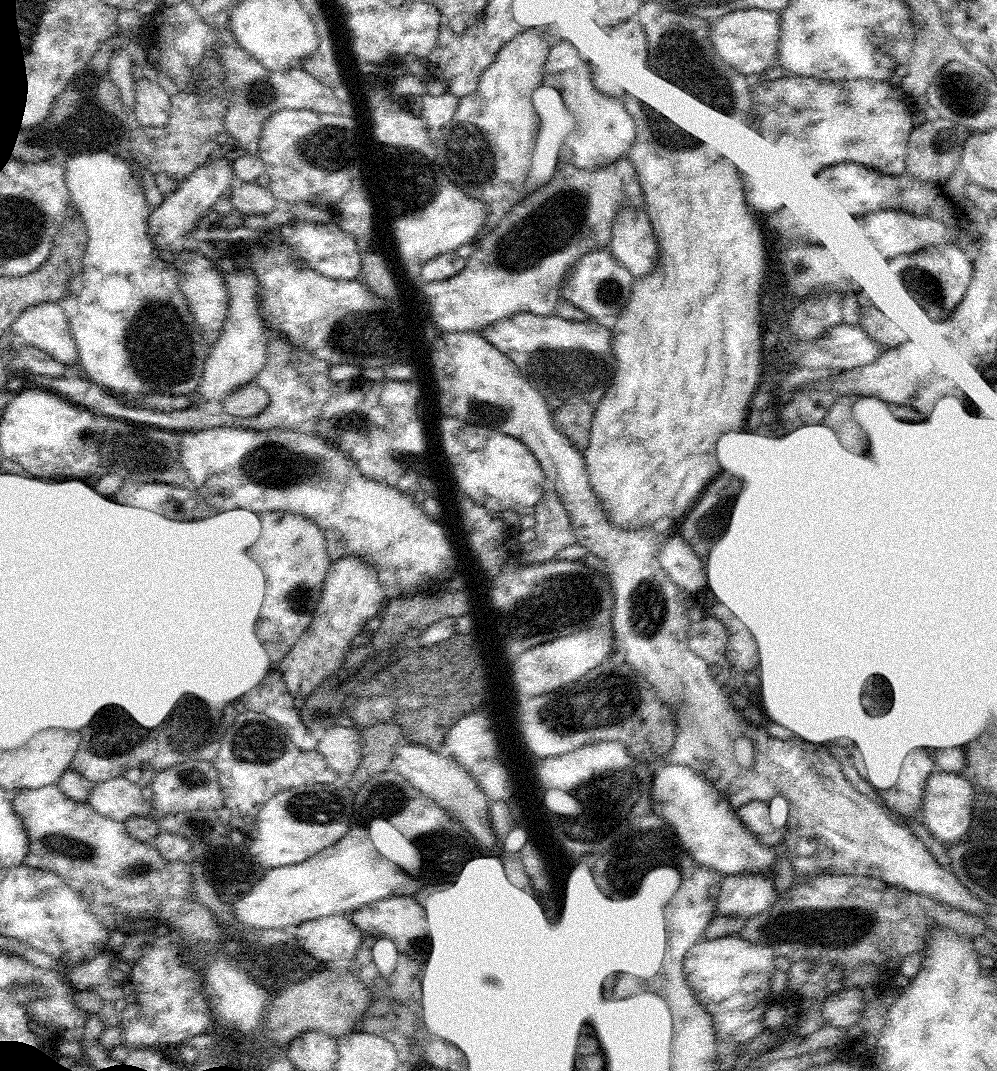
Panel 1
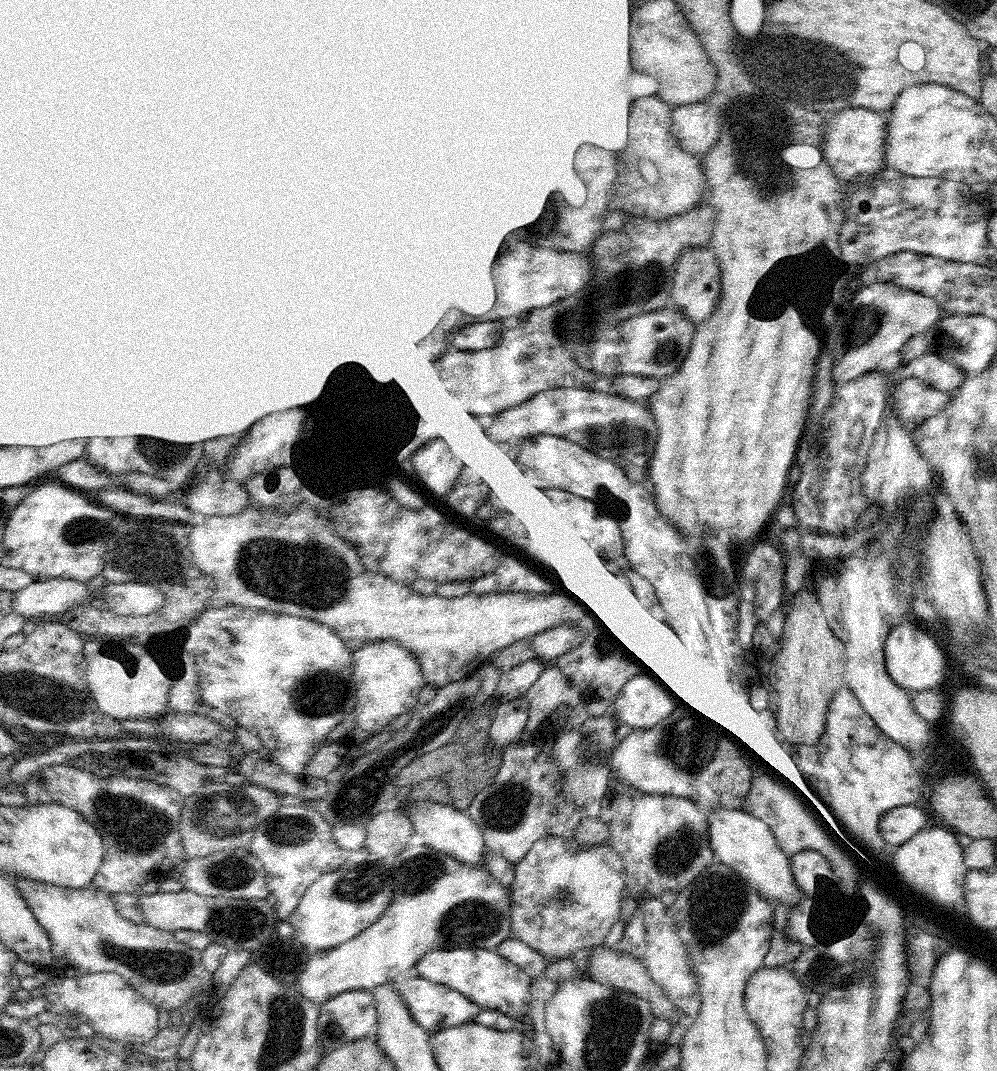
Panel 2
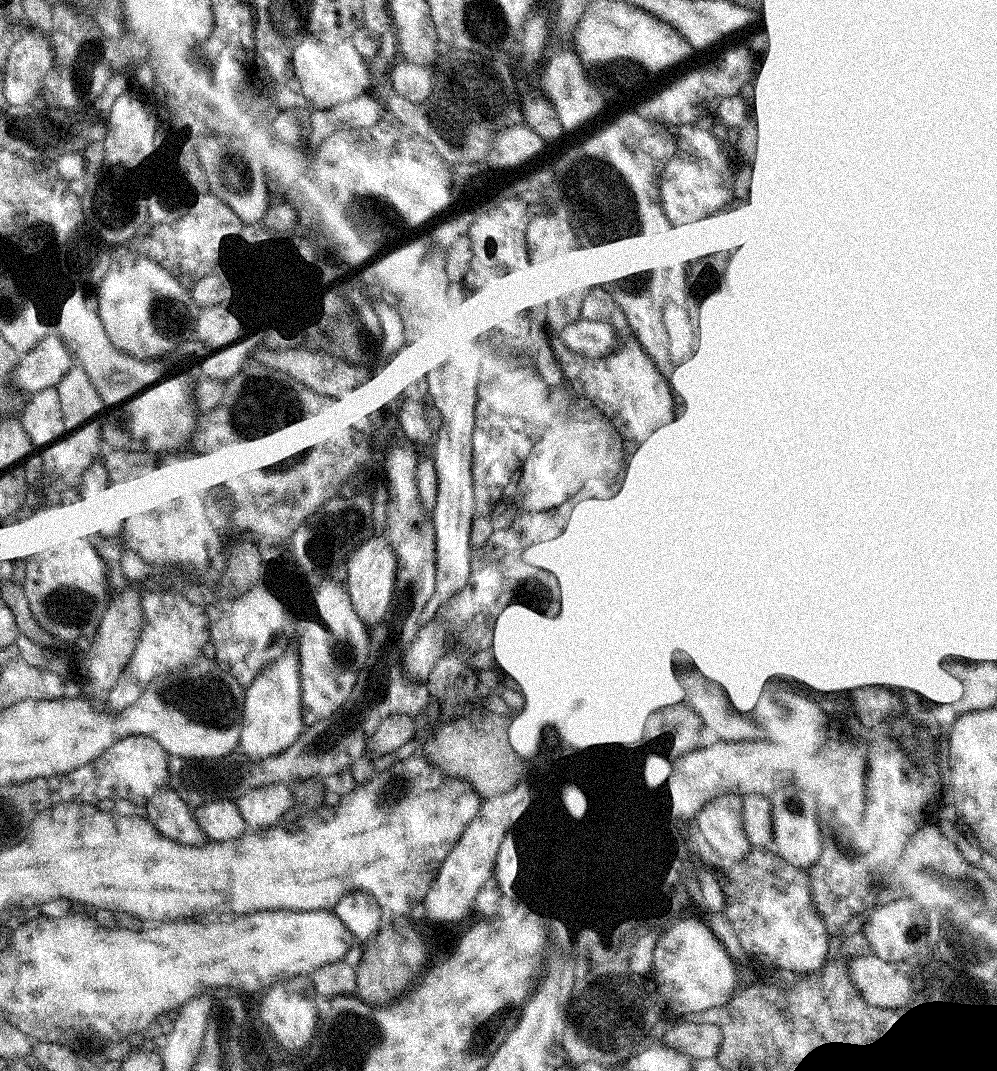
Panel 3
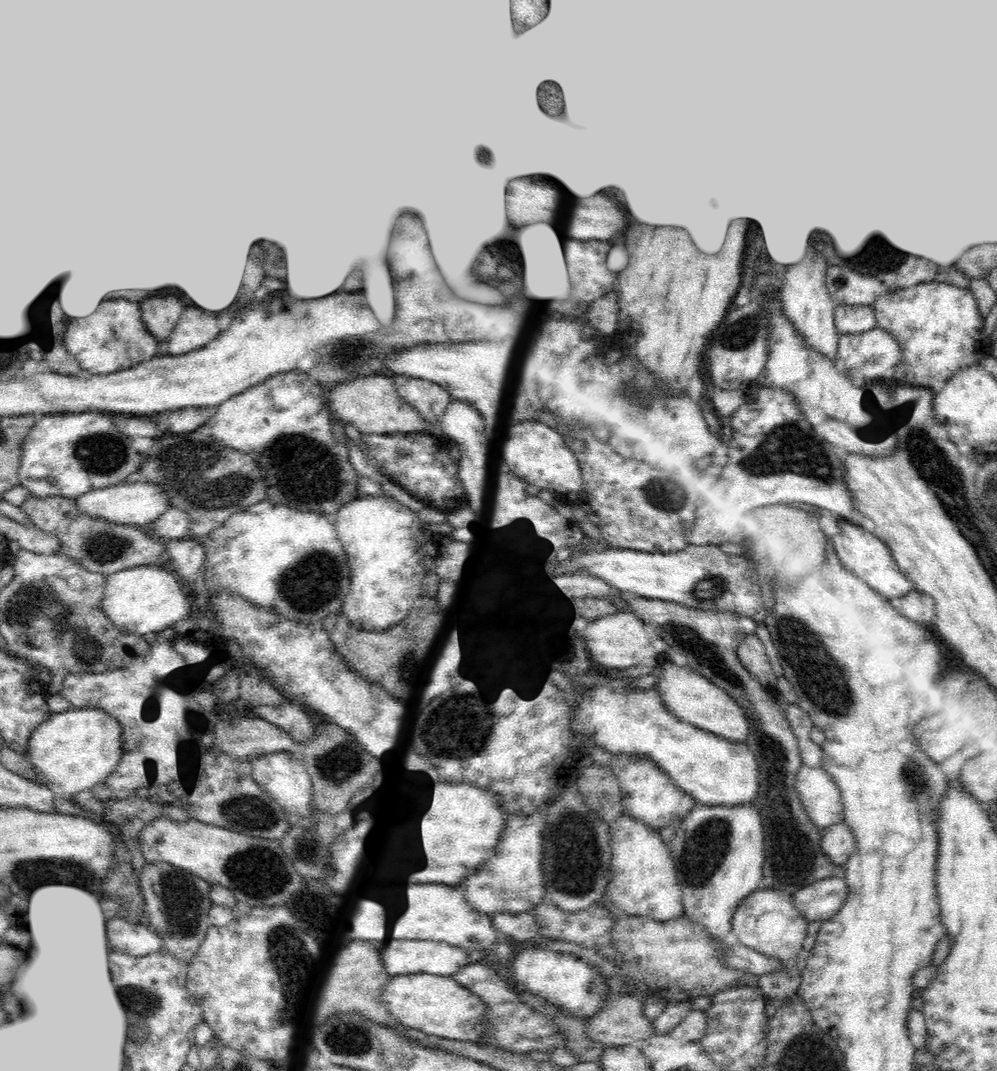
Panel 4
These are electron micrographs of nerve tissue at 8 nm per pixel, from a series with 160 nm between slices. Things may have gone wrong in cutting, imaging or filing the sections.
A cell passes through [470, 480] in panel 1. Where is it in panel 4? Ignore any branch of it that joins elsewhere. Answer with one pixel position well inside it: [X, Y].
[538, 454]

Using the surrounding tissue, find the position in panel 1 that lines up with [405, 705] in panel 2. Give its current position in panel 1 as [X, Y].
[362, 616]

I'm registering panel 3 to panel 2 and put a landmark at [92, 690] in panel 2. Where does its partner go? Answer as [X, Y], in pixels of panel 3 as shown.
[310, 36]

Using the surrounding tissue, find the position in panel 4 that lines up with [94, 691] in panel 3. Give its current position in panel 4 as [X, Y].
[692, 972]

